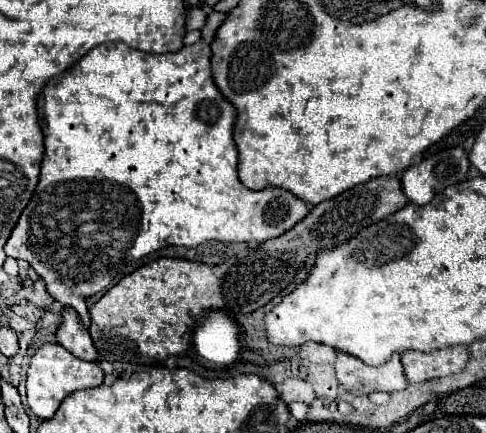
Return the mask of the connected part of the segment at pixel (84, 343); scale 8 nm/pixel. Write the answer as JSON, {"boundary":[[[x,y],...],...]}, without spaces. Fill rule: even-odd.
{"boundary":[[[64,308],[62,310],[62,324],[56,332],[58,344],[62,344],[66,350],[70,350],[74,356],[82,360],[94,362],[98,358],[98,352],[90,340],[88,330],[82,326],[80,316],[74,308]]]}

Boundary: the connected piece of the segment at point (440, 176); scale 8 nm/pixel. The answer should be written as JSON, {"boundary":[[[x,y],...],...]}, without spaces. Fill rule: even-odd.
{"boundary":[[[448,148],[424,158],[418,166],[404,170],[402,188],[410,202],[422,206],[442,192],[442,188],[464,182],[468,168],[470,160],[464,148]]]}

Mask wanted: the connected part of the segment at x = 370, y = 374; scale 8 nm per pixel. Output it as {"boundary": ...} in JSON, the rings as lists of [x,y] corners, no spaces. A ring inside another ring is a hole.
{"boundary":[[[400,354],[390,356],[390,360],[378,368],[370,368],[352,356],[336,356],[336,376],[338,382],[354,394],[370,392],[398,392],[408,386],[404,368],[400,364]]]}

